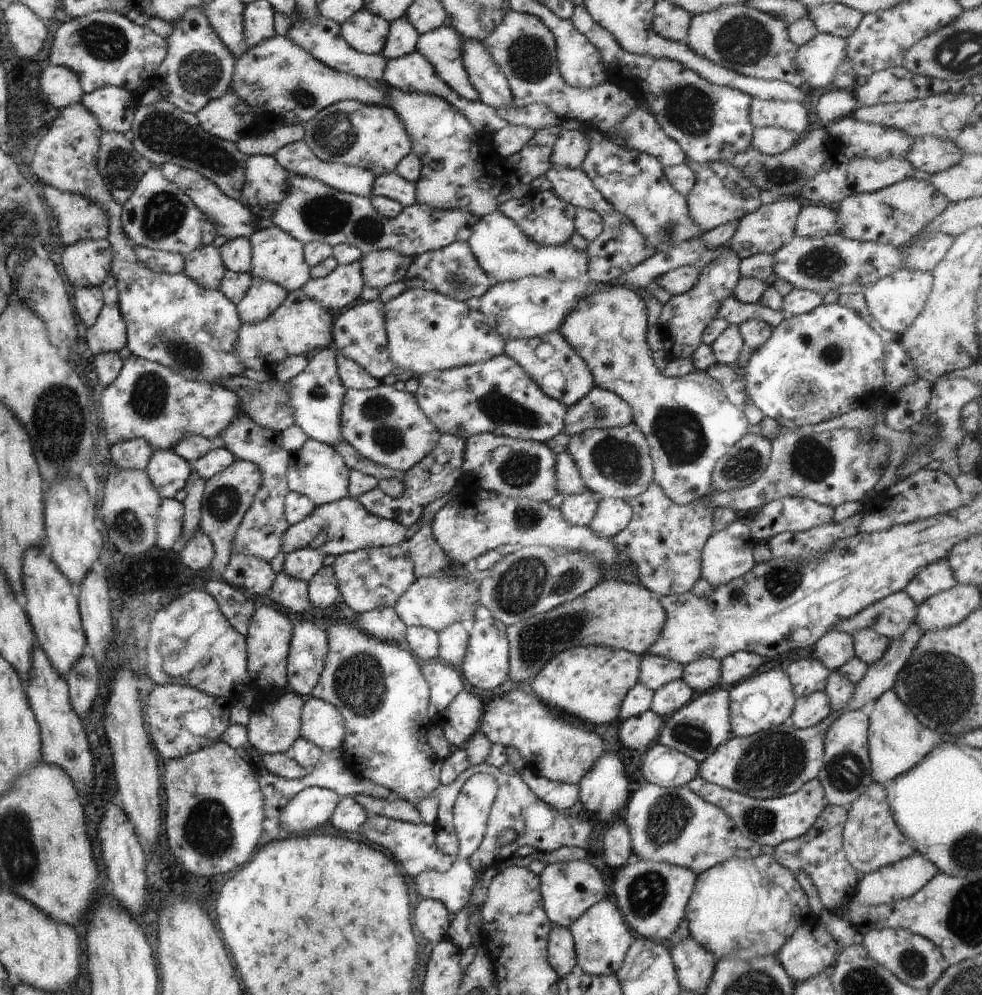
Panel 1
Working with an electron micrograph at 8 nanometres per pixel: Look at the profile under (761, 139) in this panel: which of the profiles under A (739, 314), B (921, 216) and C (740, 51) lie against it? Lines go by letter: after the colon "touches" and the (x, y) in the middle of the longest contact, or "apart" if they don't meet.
A: apart
B: apart
C: apart

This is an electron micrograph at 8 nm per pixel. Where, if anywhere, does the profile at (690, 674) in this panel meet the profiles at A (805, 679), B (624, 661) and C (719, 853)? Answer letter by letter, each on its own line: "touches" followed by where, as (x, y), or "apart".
A: apart
B: apart
C: apart

